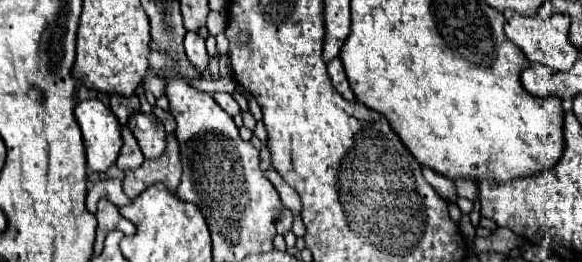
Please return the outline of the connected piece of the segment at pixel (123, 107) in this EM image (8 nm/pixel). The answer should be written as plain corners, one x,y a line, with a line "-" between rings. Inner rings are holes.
111,95
111,111
117,115
119,123
125,125
127,119
139,111
139,99
137,95
133,97
123,97
123,95

